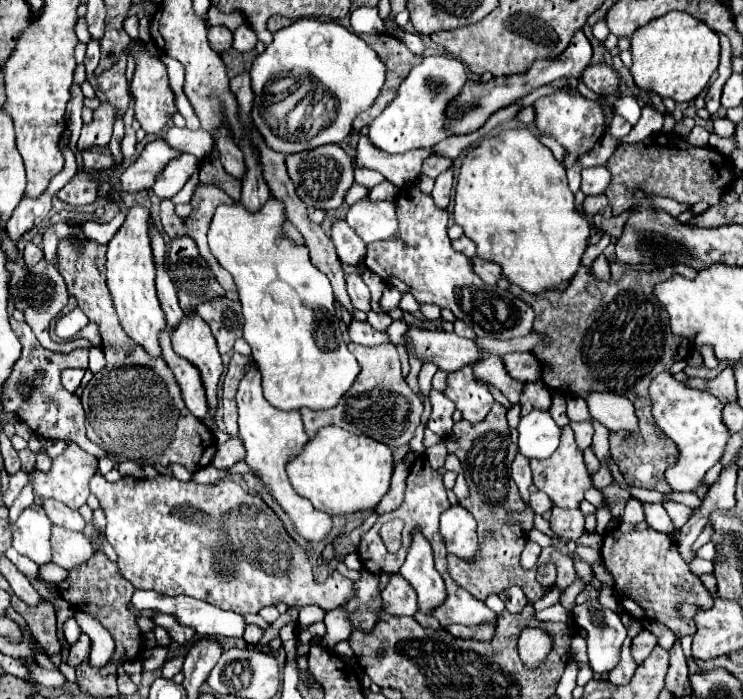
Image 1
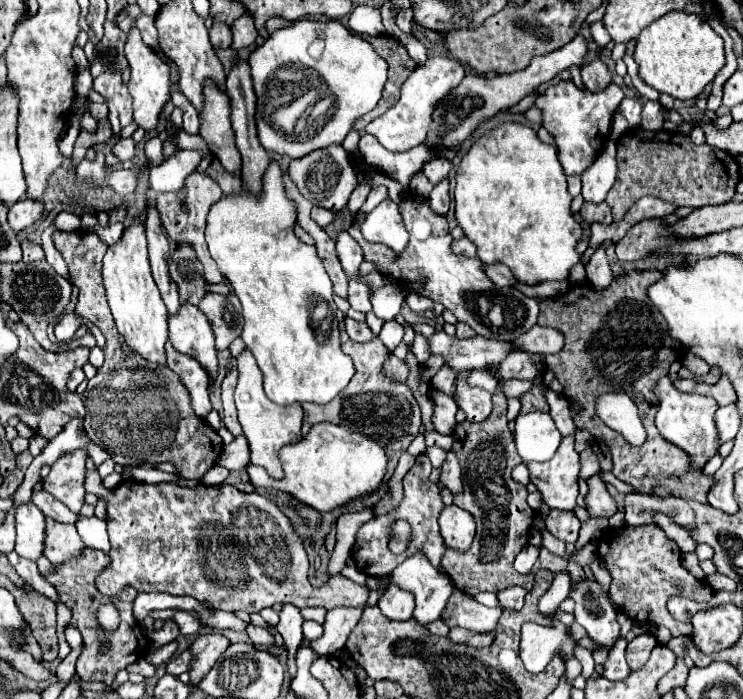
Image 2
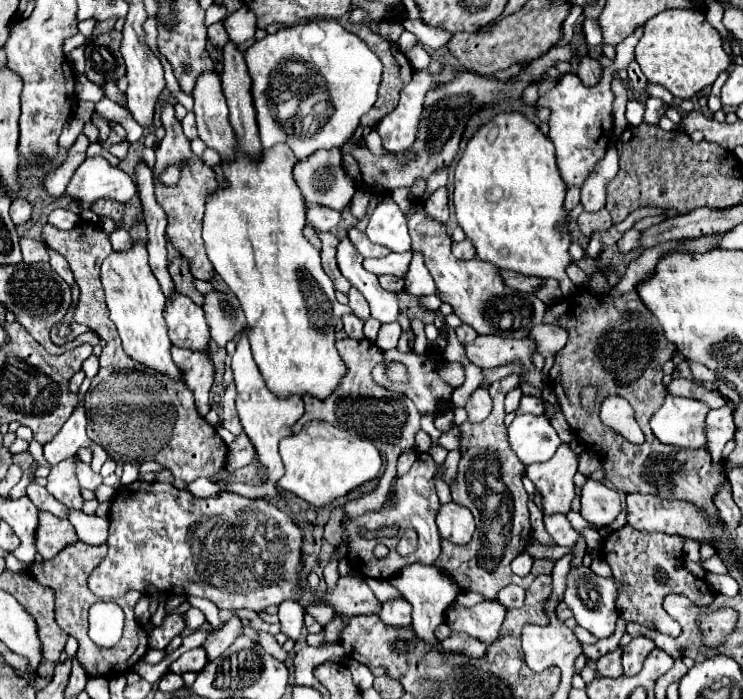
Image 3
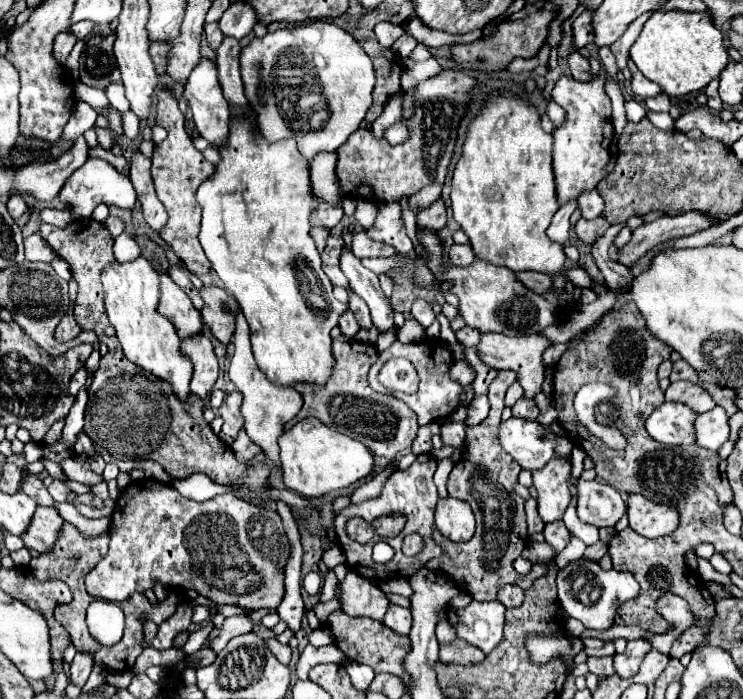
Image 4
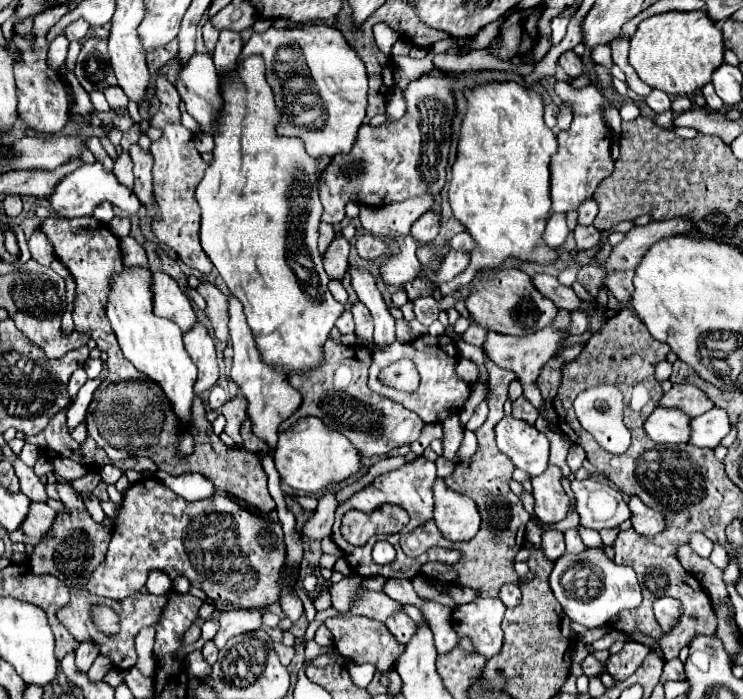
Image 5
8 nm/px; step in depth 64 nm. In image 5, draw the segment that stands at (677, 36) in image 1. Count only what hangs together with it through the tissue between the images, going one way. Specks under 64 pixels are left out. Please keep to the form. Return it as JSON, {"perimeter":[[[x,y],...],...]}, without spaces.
{"perimeter":[[[702,10],[650,16],[630,40],[630,64],[652,88],[664,90],[670,96],[692,94],[706,86],[712,80],[712,72],[724,64],[722,32]]]}

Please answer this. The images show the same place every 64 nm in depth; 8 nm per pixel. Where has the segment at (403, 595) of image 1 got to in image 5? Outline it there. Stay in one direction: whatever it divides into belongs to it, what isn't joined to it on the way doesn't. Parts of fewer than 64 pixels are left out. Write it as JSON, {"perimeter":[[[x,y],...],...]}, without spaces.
{"perimeter":[[[404,610],[396,612],[396,616],[390,616],[384,624],[386,624],[386,628],[394,634],[394,638],[400,640],[402,644],[408,644],[408,640],[410,640],[410,638],[414,636],[414,632],[416,632],[416,624],[412,622],[412,618],[410,618]]]}

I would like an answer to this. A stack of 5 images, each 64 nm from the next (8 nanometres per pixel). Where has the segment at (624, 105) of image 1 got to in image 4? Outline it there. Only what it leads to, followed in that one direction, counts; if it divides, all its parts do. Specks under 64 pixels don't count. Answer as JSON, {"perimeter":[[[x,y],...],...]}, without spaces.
{"perimeter":[[[628,100],[626,102],[626,114],[628,114],[630,122],[640,122],[646,116],[646,108],[636,100]]]}

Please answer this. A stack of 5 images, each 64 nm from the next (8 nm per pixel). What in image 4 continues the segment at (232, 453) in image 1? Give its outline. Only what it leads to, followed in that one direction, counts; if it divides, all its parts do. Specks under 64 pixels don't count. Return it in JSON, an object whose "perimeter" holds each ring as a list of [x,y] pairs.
{"perimeter":[[[240,430],[238,438],[232,444],[232,452],[236,452],[236,458],[242,460],[242,464],[244,464],[244,462],[250,462],[252,458],[256,458],[260,448],[248,438],[248,434],[244,430]]]}

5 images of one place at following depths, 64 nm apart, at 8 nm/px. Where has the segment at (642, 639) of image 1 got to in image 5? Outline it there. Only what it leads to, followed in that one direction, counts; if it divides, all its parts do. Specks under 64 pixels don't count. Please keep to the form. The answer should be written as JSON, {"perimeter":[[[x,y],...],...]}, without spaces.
{"perimeter":[[[626,642],[624,650],[618,654],[612,654],[606,662],[608,674],[614,680],[626,680],[630,674],[634,674],[638,670],[638,666],[642,664],[644,656],[650,652],[648,646],[640,644],[640,642]]]}

